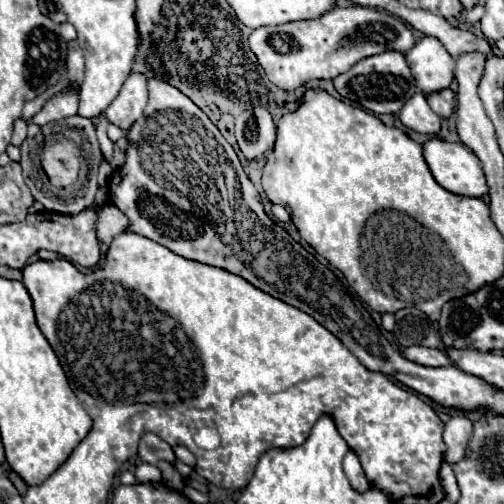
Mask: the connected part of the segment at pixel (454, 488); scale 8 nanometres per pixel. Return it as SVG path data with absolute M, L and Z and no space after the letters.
M442 463L442 469L440 469L440 481L442 481L442 487L444 487L444 493L446 493L446 499L450 501L458 501L460 497L460 491L458 491L458 485L456 485L456 477L452 473L452 467L448 463Z

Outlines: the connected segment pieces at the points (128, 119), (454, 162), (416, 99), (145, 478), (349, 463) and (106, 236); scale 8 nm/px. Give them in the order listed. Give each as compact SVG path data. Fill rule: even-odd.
M132 73L122 85L118 97L104 111L104 115L110 123L118 125L126 133L132 127L132 123L142 117L146 101L146 77L140 73Z
M432 137L424 143L424 159L436 179L436 183L440 187L444 187L450 193L456 195L468 195L468 197L484 197L488 195L488 185L486 185L486 177L480 165L480 159L462 143L448 143L442 141L438 137Z
M416 93L398 113L402 125L408 129L414 129L418 133L428 133L436 135L440 131L440 117L430 109L426 103L424 93Z
M140 463L138 469L136 469L136 479L140 483L148 483L148 481L160 481L162 475L160 475L160 469L150 465L150 463Z
M348 451L346 457L344 457L344 473L346 473L346 477L348 477L348 481L350 481L350 485L352 485L354 491L366 493L370 489L370 483L364 477L362 465L360 465L358 457L352 451Z
M104 205L104 209L98 209L98 221L96 221L96 231L100 237L100 243L104 249L110 247L112 239L118 237L120 233L124 233L130 225L130 219L116 209L114 205Z

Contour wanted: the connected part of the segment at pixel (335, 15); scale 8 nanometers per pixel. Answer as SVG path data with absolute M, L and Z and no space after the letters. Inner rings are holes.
M334 5L322 17L290 21L272 27L258 27L248 37L248 47L256 55L266 77L284 91L294 91L314 79L334 79L346 73L364 57L394 49L406 53L414 45L414 35L404 21L360 5Z

